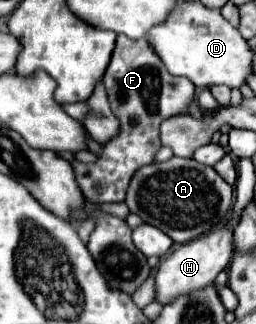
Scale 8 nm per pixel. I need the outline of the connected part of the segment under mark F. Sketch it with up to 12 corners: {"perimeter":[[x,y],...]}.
{"perimeter":[[118,35],[102,81],[120,133],[72,167],[86,199],[120,203],[154,163],[192,81]]}

